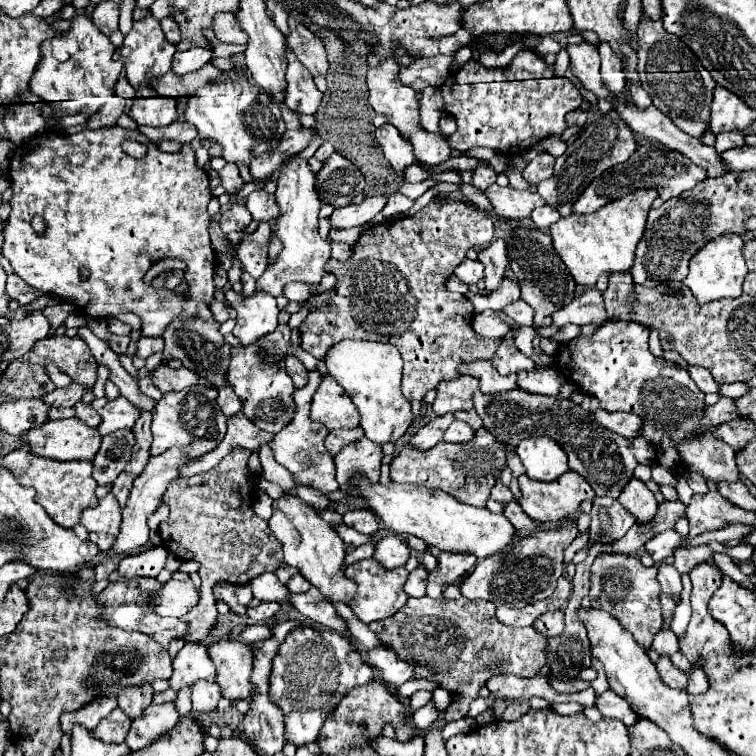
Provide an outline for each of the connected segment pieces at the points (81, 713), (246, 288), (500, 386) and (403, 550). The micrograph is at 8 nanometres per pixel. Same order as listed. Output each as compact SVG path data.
M96 698L96 702L88 702L88 706L82 706L76 712L64 712L60 718L62 730L70 734L74 724L84 724L88 730L94 730L96 724L102 718L106 718L114 708L116 708L116 698Z
M242 274L242 292L240 292L240 296L246 300L246 298L250 298L252 294L254 294L254 286L256 286L256 278L252 278L250 274Z
M476 360L476 362L464 362L458 370L460 374L474 376L480 382L480 392L484 394L500 394L516 388L516 374L500 376L498 370L488 360Z
M390 534L390 536L384 536L380 542L376 542L376 552L374 552L374 558L388 570L392 568L398 568L398 566L404 566L406 560L410 556L410 550L408 550L408 544L404 540L400 540L398 536Z

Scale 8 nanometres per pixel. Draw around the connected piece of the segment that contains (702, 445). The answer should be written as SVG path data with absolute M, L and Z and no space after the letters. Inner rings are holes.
M712 436L690 438L688 442L680 442L676 450L680 450L680 460L690 470L702 474L704 478L710 478L714 482L740 480L740 474L734 462L736 452L730 446L724 446L720 438L712 438Z

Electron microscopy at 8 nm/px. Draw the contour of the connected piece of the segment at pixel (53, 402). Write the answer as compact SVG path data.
M72 382L70 386L58 388L58 390L50 392L50 394L46 394L46 396L42 396L42 398L44 398L44 402L46 402L48 406L74 406L76 402L82 400L82 396L84 396L86 392L88 392L86 386L80 386L80 384Z

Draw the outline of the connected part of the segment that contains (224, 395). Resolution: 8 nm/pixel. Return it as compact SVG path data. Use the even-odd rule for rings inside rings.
M220 386L218 388L218 396L216 396L216 404L220 406L224 416L232 416L236 412L242 410L242 402L240 398L234 394L234 390L230 386Z

